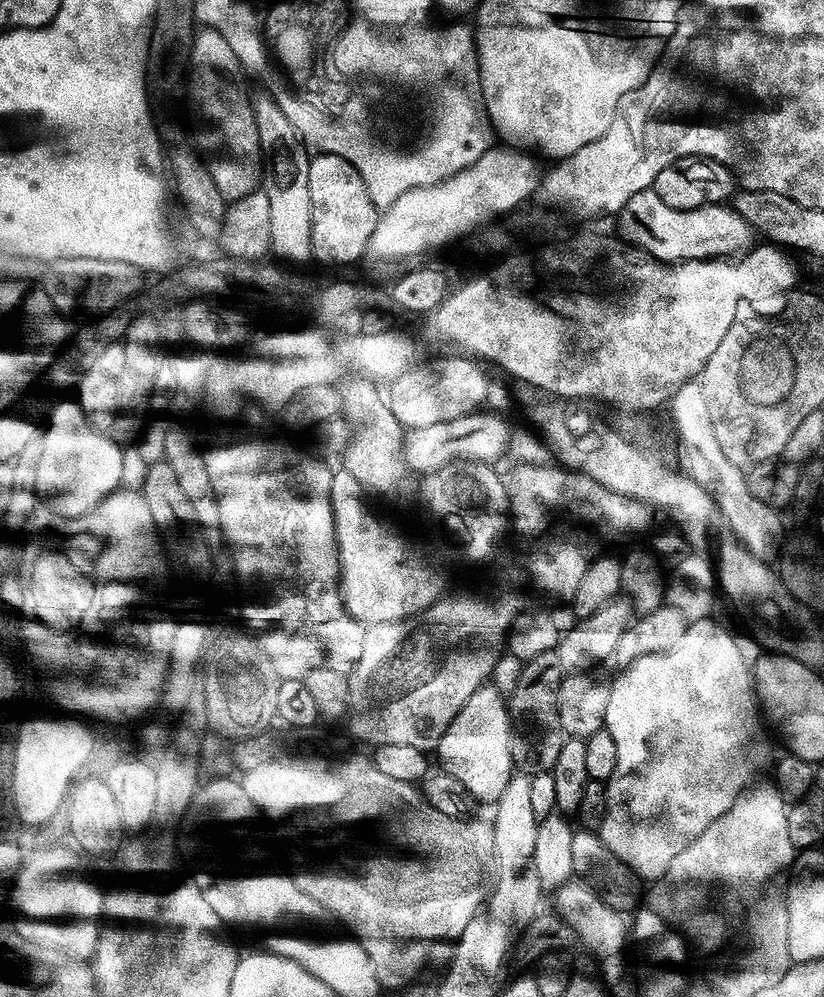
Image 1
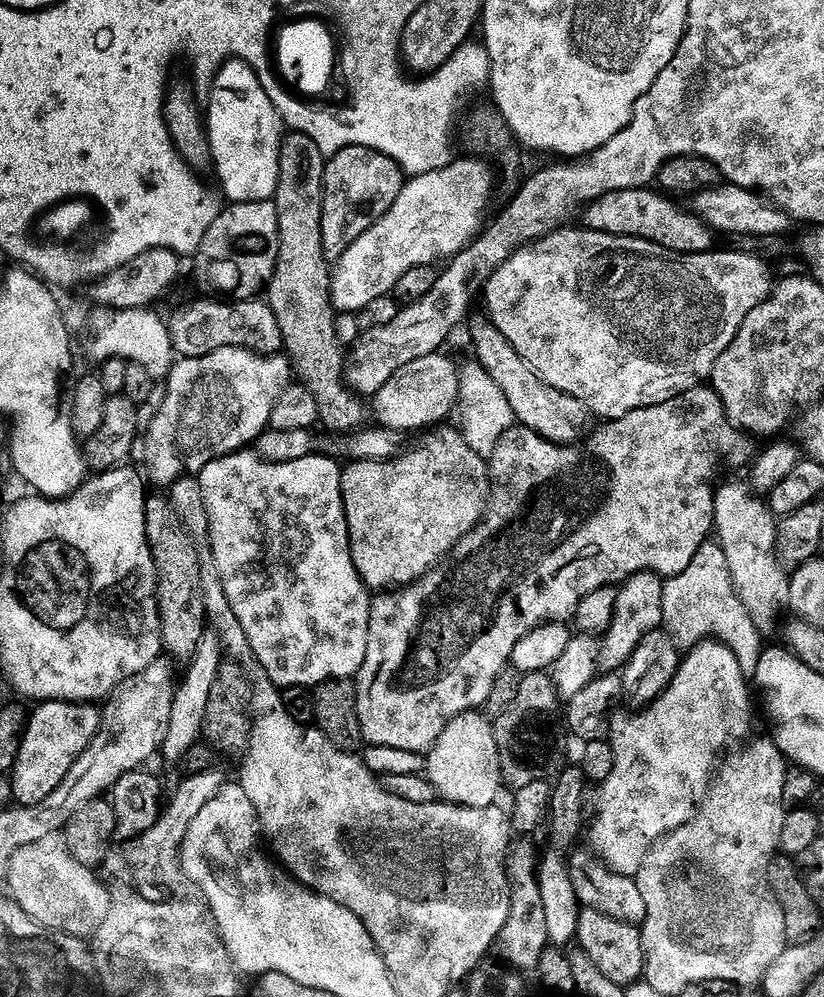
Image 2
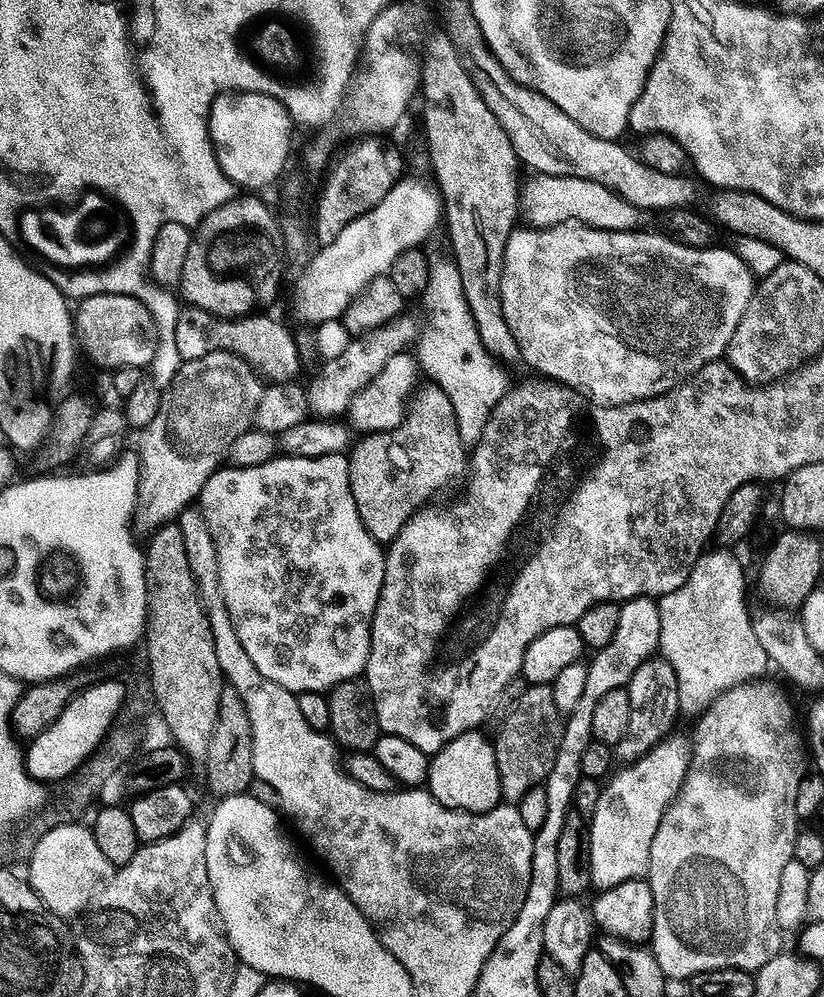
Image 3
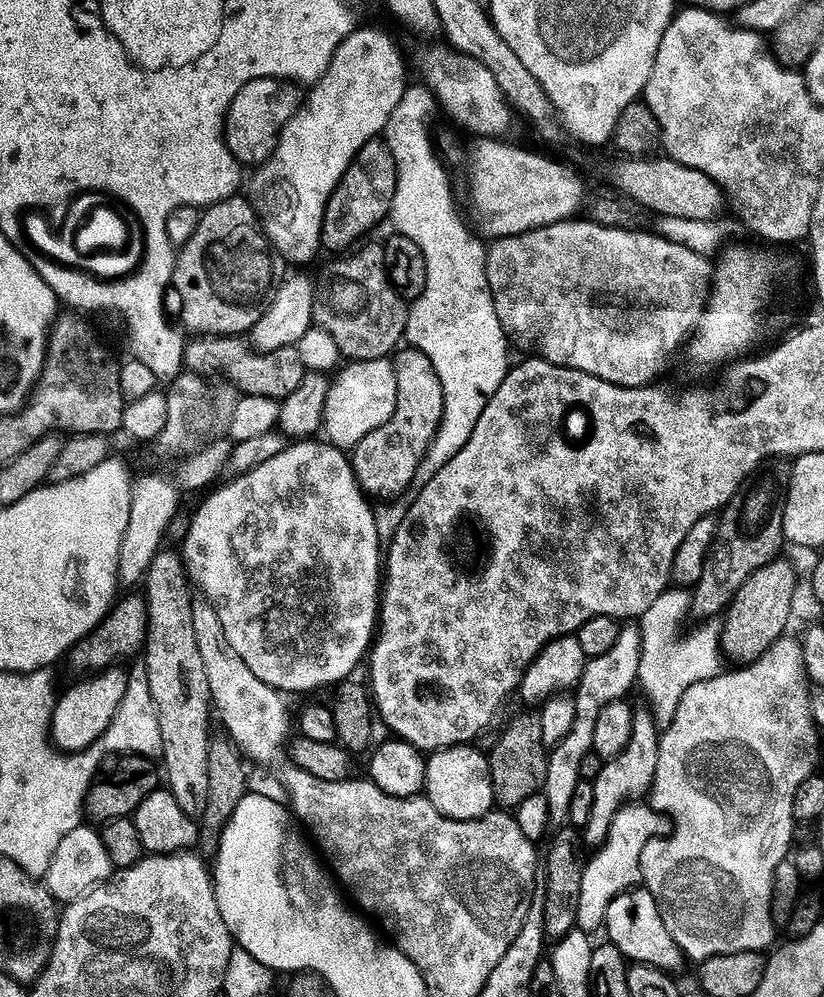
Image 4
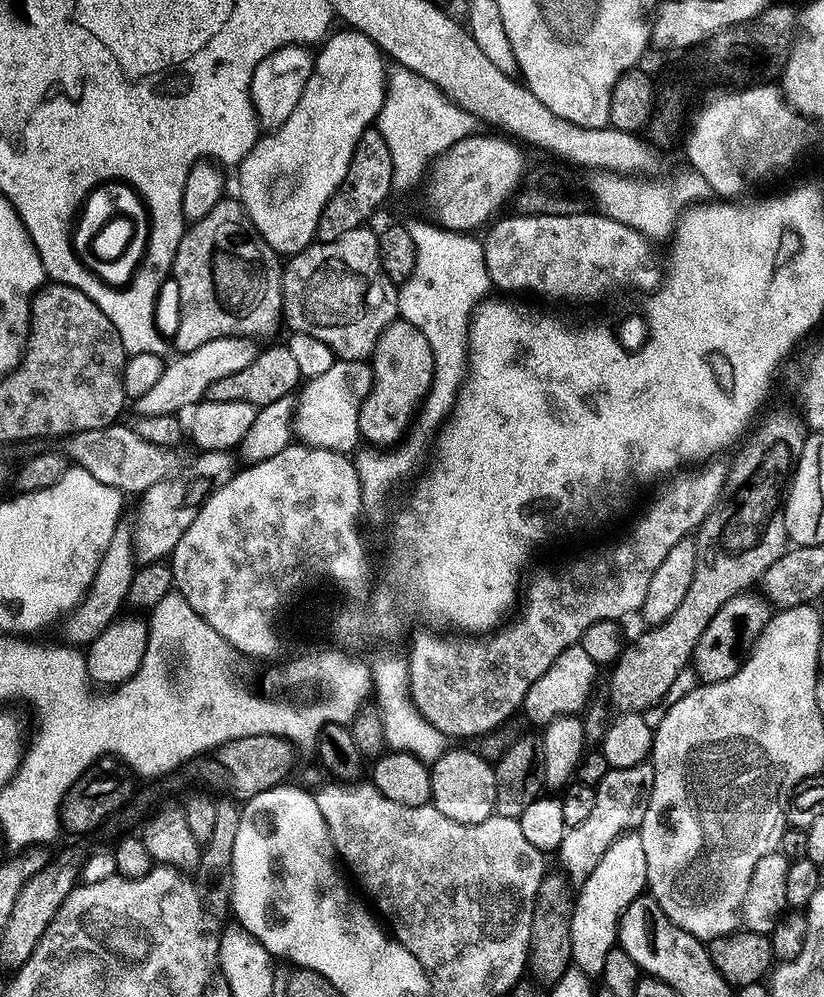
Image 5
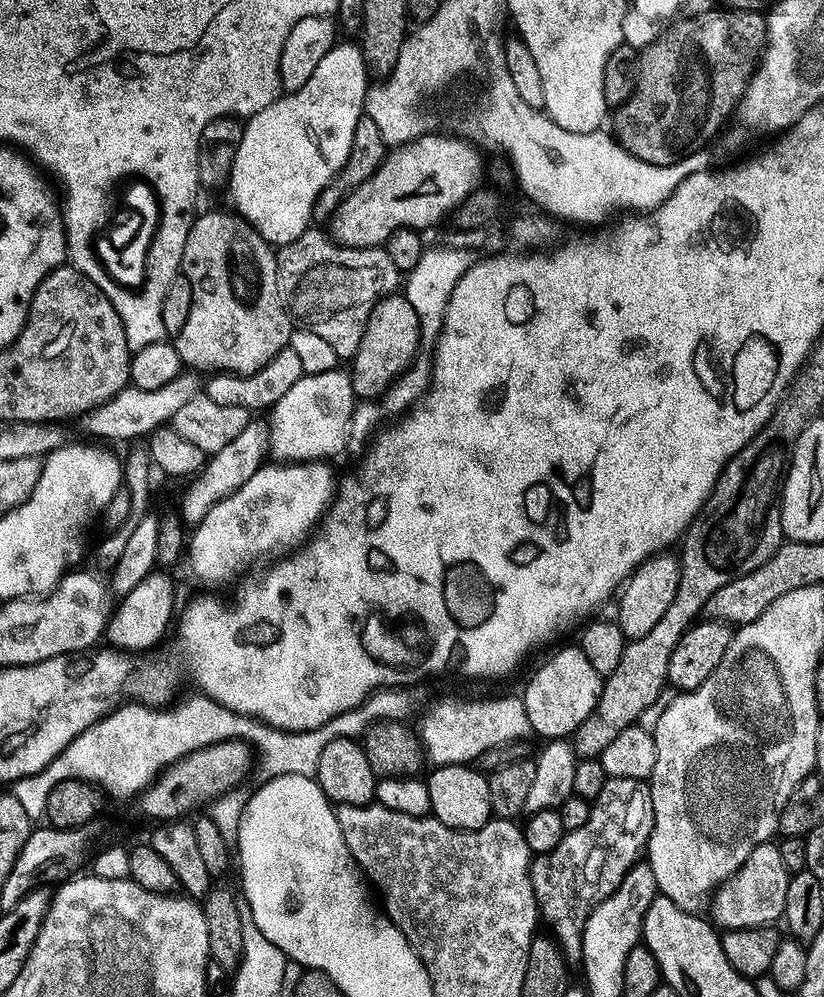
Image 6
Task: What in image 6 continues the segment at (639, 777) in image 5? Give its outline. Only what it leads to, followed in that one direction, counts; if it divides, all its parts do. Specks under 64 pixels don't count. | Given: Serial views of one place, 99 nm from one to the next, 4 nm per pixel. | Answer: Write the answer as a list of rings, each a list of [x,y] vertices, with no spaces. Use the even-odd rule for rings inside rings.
[[[610,776],[602,794],[591,801],[592,813],[586,818],[586,826],[565,831],[562,842],[554,850],[541,852],[532,861],[532,885],[536,895],[536,907],[541,921],[549,924],[551,935],[555,936],[569,962],[580,960],[582,938],[588,916],[622,882],[622,878],[645,855],[648,839],[652,833],[652,790],[643,780],[634,778],[614,778]]]

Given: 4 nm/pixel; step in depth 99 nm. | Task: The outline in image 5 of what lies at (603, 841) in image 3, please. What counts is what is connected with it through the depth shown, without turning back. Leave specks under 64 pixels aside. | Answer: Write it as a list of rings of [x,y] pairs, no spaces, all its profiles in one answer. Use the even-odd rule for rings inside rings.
[[[636,830],[625,832],[602,856],[602,862],[579,887],[576,896],[576,909],[572,915],[572,958],[587,976],[596,978],[603,973],[604,963],[617,947],[624,912],[639,896],[645,895],[647,886],[646,850],[642,850],[640,833]]]

